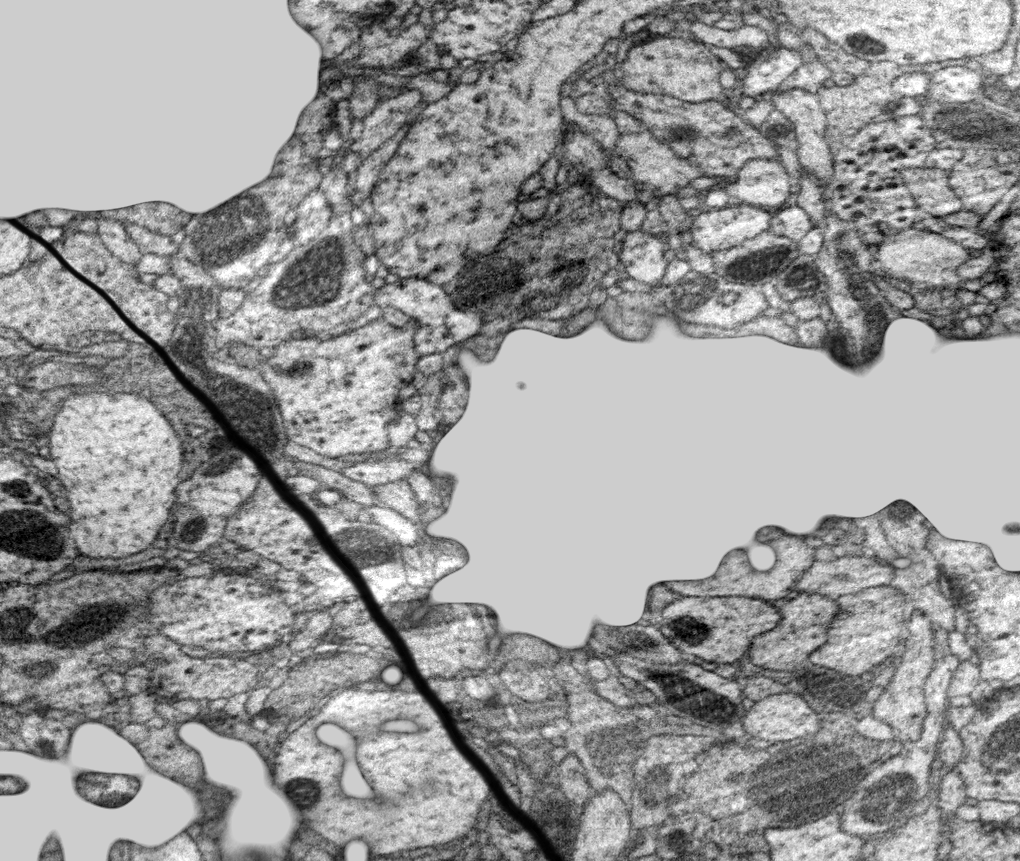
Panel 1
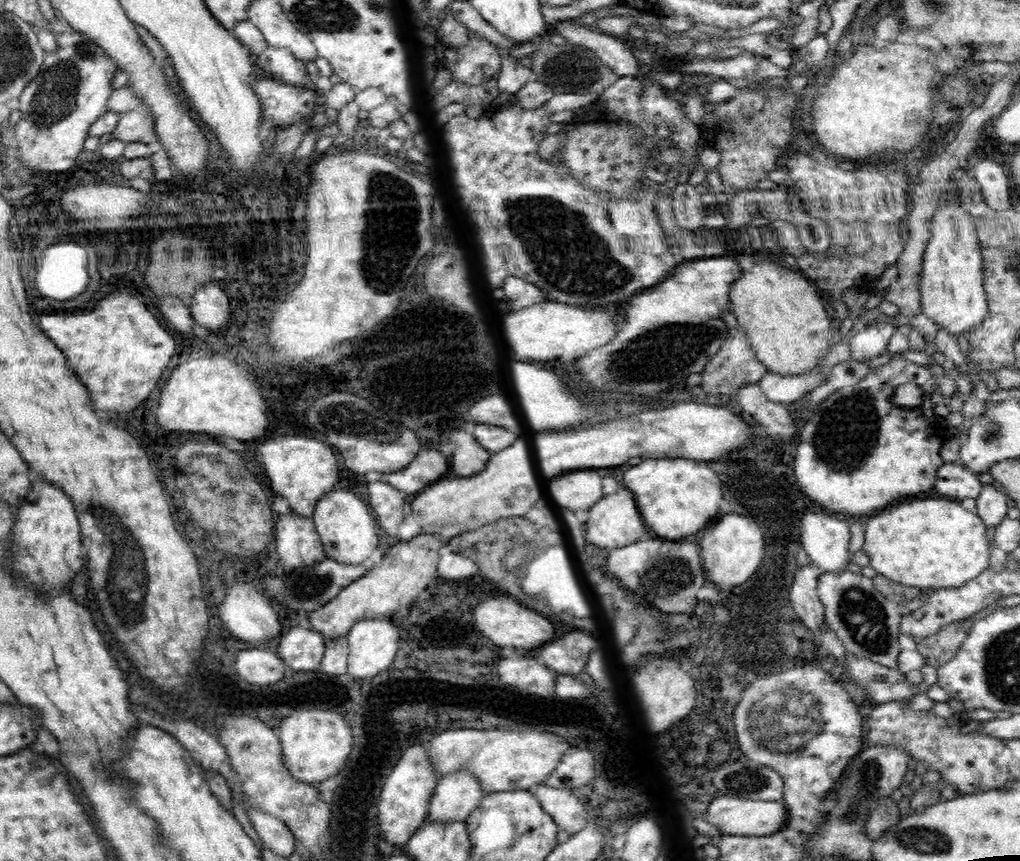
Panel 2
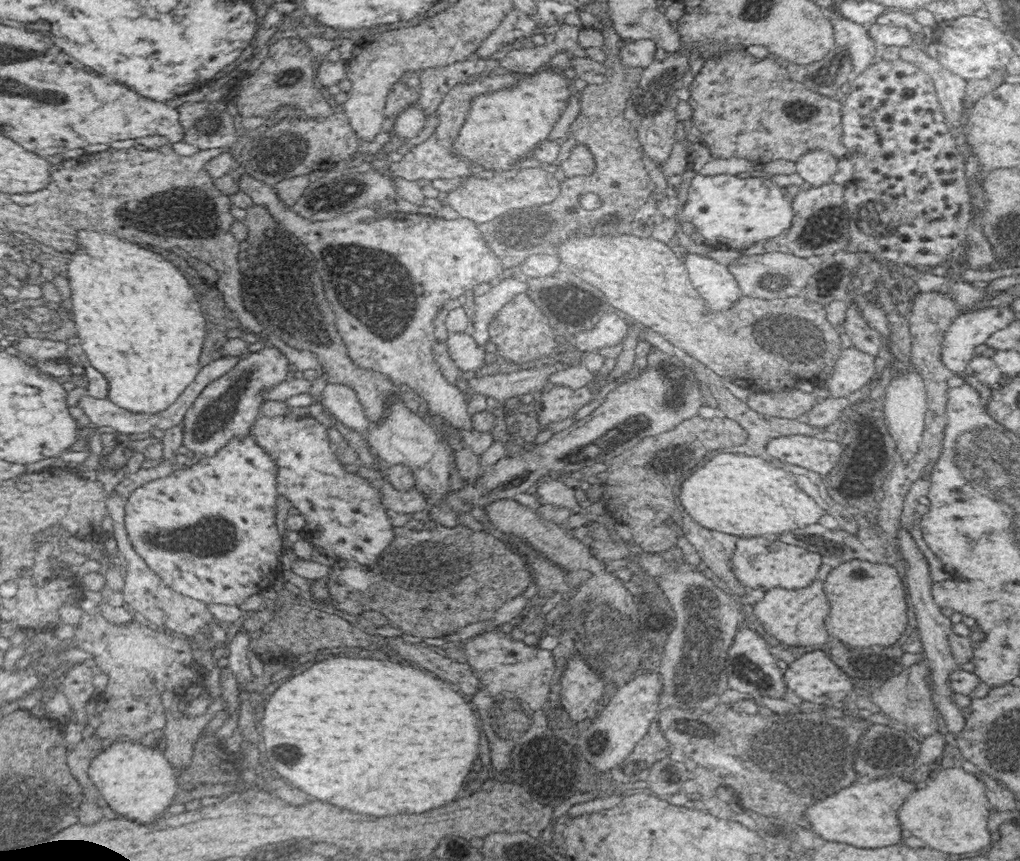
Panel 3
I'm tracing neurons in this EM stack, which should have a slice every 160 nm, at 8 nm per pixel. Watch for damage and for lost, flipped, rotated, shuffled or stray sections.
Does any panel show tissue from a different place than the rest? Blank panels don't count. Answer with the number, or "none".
2

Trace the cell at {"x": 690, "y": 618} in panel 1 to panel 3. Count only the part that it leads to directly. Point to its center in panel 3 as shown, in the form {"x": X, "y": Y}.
{"x": 760, "y": 564}

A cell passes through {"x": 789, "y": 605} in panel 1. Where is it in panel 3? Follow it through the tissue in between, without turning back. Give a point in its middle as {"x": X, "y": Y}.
{"x": 797, "y": 618}

